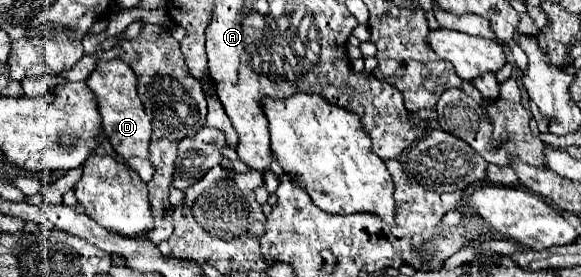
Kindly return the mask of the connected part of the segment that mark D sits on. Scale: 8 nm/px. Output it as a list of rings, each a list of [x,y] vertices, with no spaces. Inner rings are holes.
[[[111,59],[95,67],[95,71],[87,79],[89,89],[97,97],[99,113],[103,117],[103,127],[107,133],[107,139],[111,147],[115,149],[121,159],[131,159],[131,157],[149,157],[149,143],[151,143],[151,133],[153,125],[149,117],[145,115],[145,109],[141,105],[141,99],[137,95],[137,79],[133,77],[133,69],[125,65],[121,59]]]

